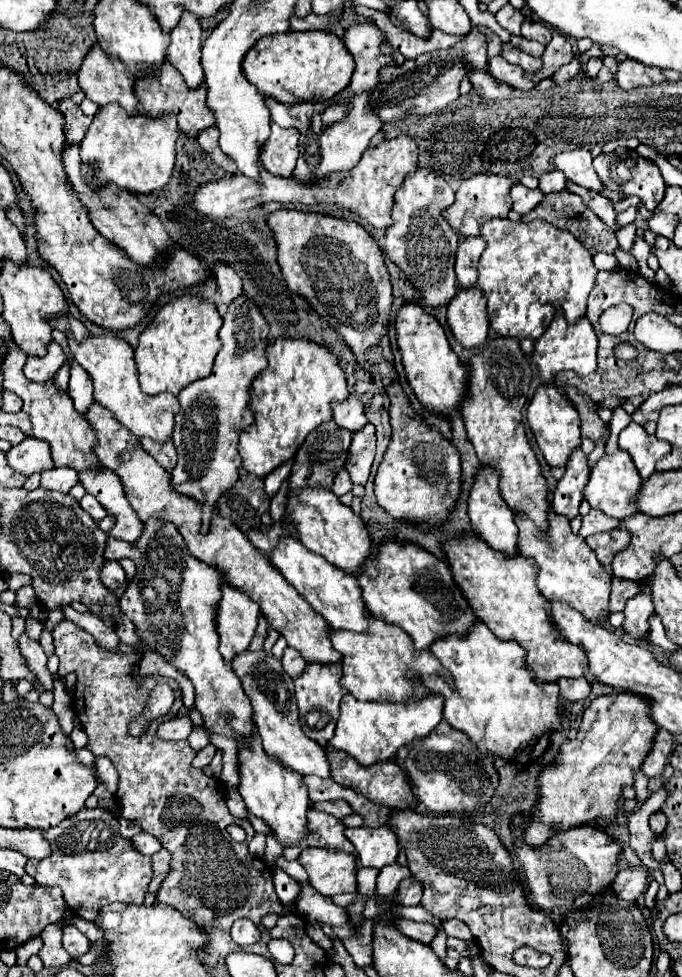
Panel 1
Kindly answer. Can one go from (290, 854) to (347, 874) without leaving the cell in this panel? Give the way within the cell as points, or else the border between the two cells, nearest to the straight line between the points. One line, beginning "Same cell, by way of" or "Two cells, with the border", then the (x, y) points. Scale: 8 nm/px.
Two cells, with the border (298, 860), (300, 852), (309, 847), (344, 851), (356, 857)

